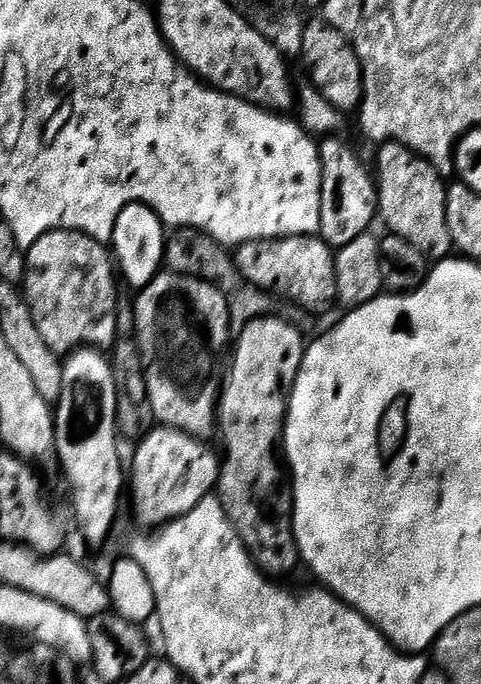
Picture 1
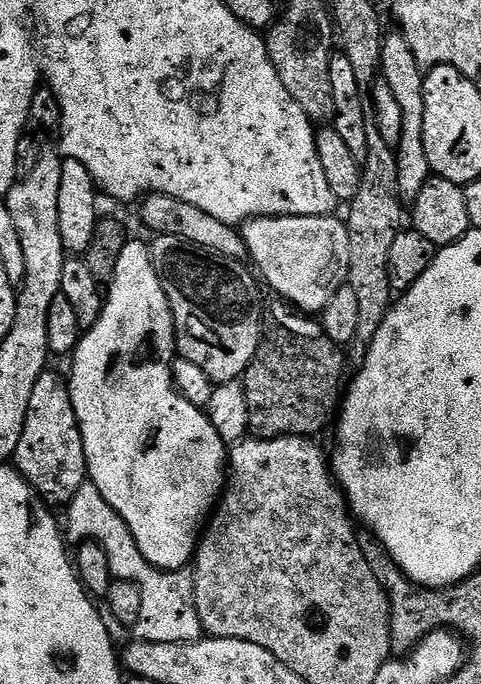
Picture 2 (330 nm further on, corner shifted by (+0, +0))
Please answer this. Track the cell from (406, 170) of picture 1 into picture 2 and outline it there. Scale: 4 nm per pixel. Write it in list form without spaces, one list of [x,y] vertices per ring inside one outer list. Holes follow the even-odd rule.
[[[398,30],[389,31],[382,42],[382,58],[380,59],[382,78],[394,93],[402,110],[402,138],[398,142],[396,161],[398,162],[398,190],[400,199],[411,202],[422,194],[422,186],[432,176],[430,162],[426,162],[426,146],[424,145],[424,125],[428,122],[428,107],[424,97],[425,69],[420,67],[418,58],[414,58],[414,50],[410,50],[410,42]]]

